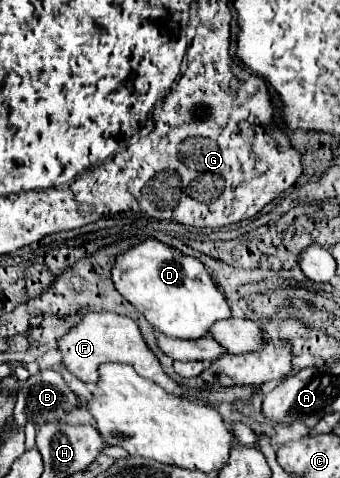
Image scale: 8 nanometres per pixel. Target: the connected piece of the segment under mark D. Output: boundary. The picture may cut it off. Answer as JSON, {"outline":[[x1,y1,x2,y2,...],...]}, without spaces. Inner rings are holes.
{"outline":[[146,240,120,254,112,268,112,280,116,290,140,310,156,330,172,338,204,338,210,334,214,322,230,318,226,296,220,292,206,266,198,258,186,256,158,240]]}

